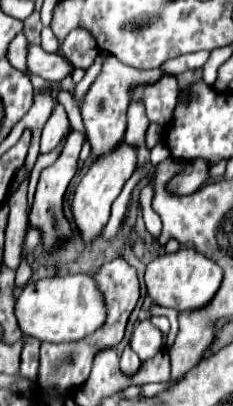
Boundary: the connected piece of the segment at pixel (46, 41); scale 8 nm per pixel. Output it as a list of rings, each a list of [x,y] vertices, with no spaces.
[[[44,27],[42,29],[42,49],[44,51],[58,51],[58,39],[56,39],[56,35],[52,33],[52,29],[50,27]]]

